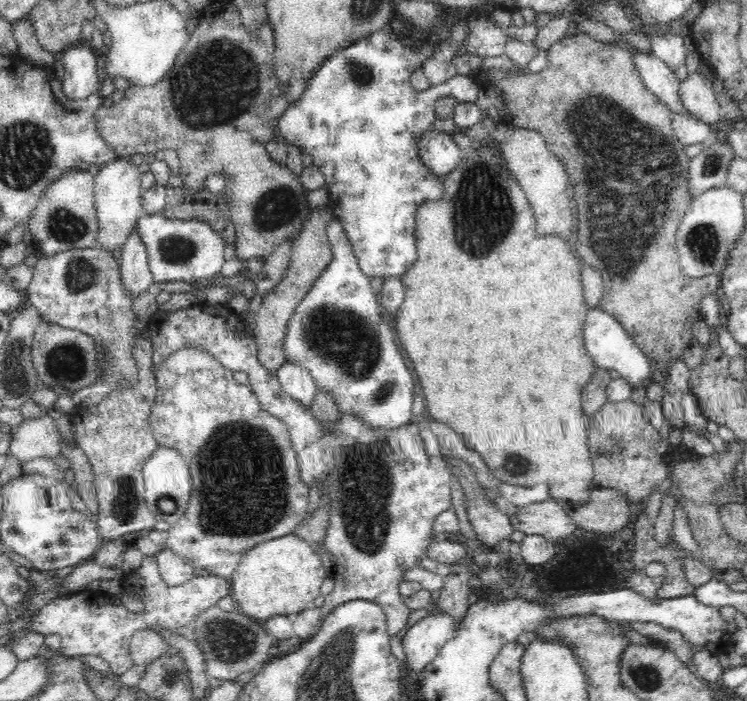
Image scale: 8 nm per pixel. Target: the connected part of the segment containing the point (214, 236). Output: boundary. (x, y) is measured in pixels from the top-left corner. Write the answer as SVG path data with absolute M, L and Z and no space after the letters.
M141 212L136 229L142 244L146 245L147 261L156 283L172 280L192 283L212 279L222 271L222 266L226 262L224 256L226 241L206 221L166 218L163 212L160 214Z

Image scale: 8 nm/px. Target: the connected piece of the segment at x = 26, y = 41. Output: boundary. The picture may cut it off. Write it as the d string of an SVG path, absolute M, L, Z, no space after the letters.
M20 19L12 26L12 32L18 48L16 54L32 66L47 66L53 68L58 54L44 50L35 35L34 27L29 20Z

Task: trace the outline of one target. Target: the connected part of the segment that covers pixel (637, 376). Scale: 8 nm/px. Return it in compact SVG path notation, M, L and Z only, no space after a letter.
M600 308L590 309L586 316L586 328L584 328L584 340L586 340L587 355L592 358L595 365L608 371L616 370L618 374L633 387L647 387L653 380L650 372L649 360L640 347L634 343L624 327L610 314Z

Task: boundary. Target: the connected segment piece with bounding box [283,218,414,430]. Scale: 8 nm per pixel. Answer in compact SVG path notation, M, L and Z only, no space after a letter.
M338 218L328 222L327 237L332 247L332 260L290 318L283 340L286 362L308 369L316 388L330 393L339 413L359 418L368 429L396 430L408 425L413 415L414 378L396 346L398 338L394 338L394 326L386 325L383 307L370 286L371 278L356 262L350 241L343 232L342 221Z

